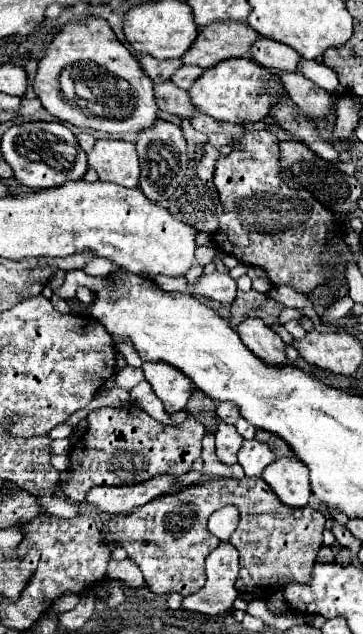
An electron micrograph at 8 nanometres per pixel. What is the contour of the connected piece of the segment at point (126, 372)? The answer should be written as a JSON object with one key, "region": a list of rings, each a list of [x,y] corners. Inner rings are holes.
{"region":[[[126,365],[124,369],[120,369],[120,371],[116,373],[116,387],[126,389],[126,391],[132,391],[142,379],[144,379],[142,369],[136,369],[136,367]]]}

